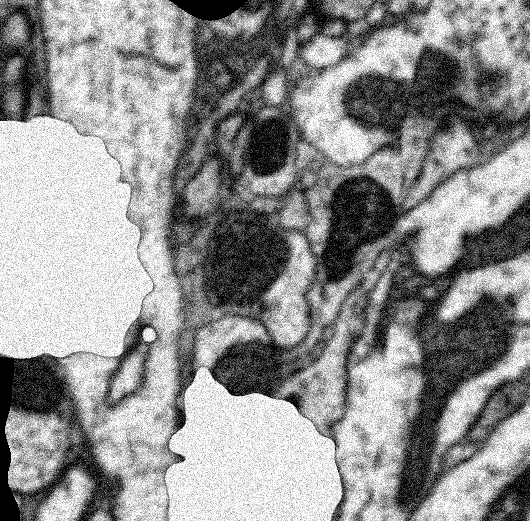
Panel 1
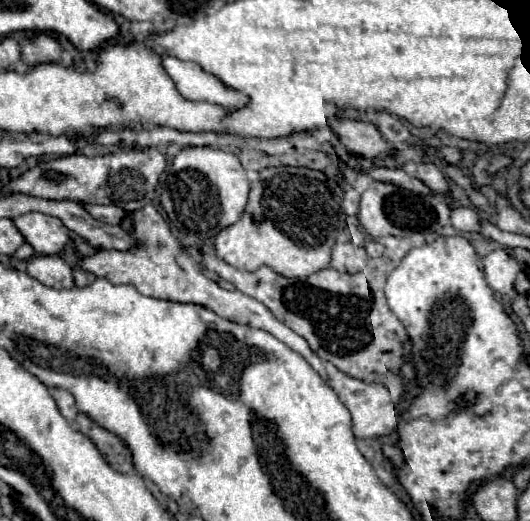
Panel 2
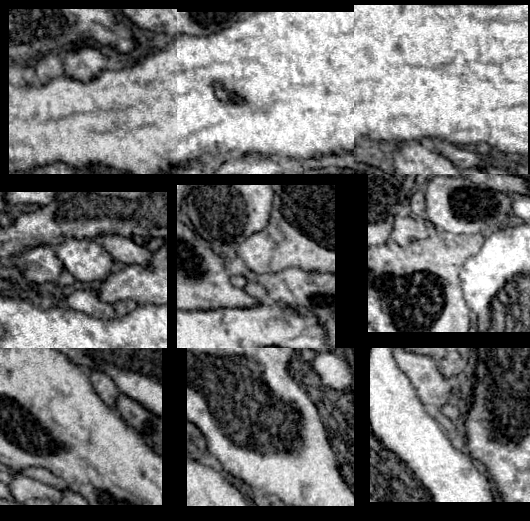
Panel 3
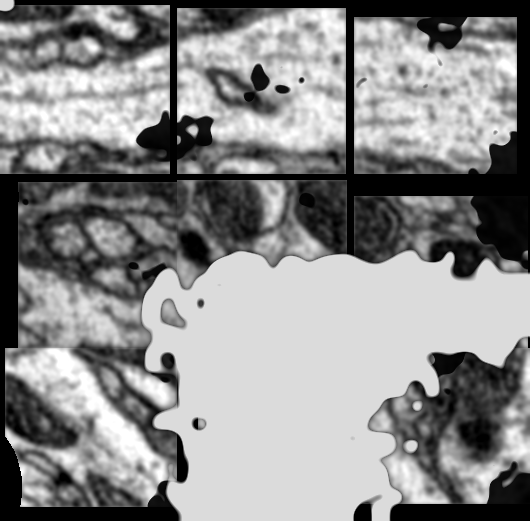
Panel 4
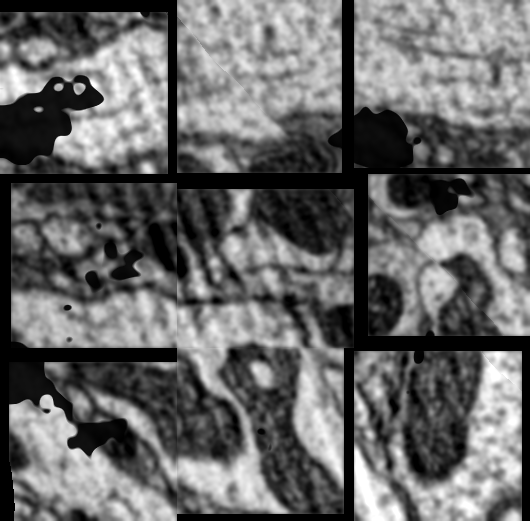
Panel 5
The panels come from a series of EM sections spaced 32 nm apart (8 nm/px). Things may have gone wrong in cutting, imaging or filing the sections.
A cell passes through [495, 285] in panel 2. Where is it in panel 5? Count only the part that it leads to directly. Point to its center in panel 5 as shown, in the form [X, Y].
[512, 243]

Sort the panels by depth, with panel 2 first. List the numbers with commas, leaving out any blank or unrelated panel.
2, 1, 4, 3, 5

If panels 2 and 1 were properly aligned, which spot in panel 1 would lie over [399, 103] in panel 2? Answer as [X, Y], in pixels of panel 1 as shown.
[162, 162]

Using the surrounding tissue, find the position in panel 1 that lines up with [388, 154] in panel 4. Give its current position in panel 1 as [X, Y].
[173, 212]

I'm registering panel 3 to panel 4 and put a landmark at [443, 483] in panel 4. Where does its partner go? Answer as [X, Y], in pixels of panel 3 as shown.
[479, 465]

